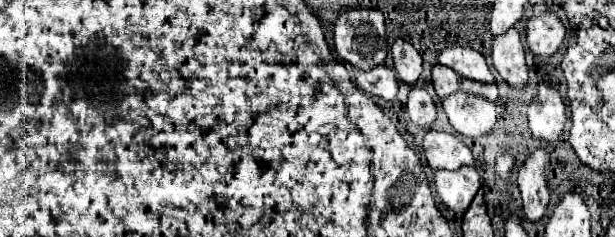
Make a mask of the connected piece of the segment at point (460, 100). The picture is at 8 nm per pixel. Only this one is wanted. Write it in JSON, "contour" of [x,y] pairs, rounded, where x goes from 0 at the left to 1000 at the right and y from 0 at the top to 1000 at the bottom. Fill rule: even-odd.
{"contour":[[[732,401],[732,418],[719,418],[719,451],[741,561],[751,561],[758,578],[777,578],[803,544],[807,443],[793,418],[784,418],[784,401]]]}

